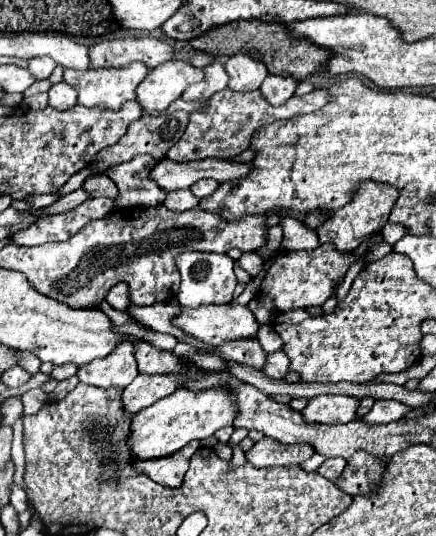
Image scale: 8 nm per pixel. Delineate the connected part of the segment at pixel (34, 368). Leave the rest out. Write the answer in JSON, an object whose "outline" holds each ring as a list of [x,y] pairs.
{"outline":[[[23,351],[23,359],[19,361],[19,365],[21,367],[25,367],[31,375],[35,375],[35,373],[39,373],[39,367],[41,367],[41,361],[33,355],[33,353],[27,353],[27,351]]]}

